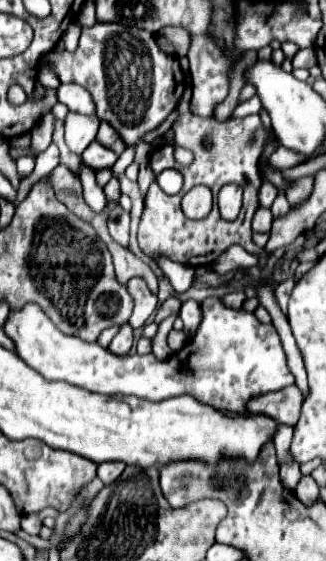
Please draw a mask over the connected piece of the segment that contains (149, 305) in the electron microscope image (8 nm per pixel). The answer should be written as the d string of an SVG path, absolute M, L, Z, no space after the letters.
M131 279L127 283L127 289L129 289L129 295L133 297L134 302L133 315L131 315L129 323L133 329L137 329L137 327L143 327L147 323L147 319L155 313L159 301L157 301L157 295L151 293L145 281Z

